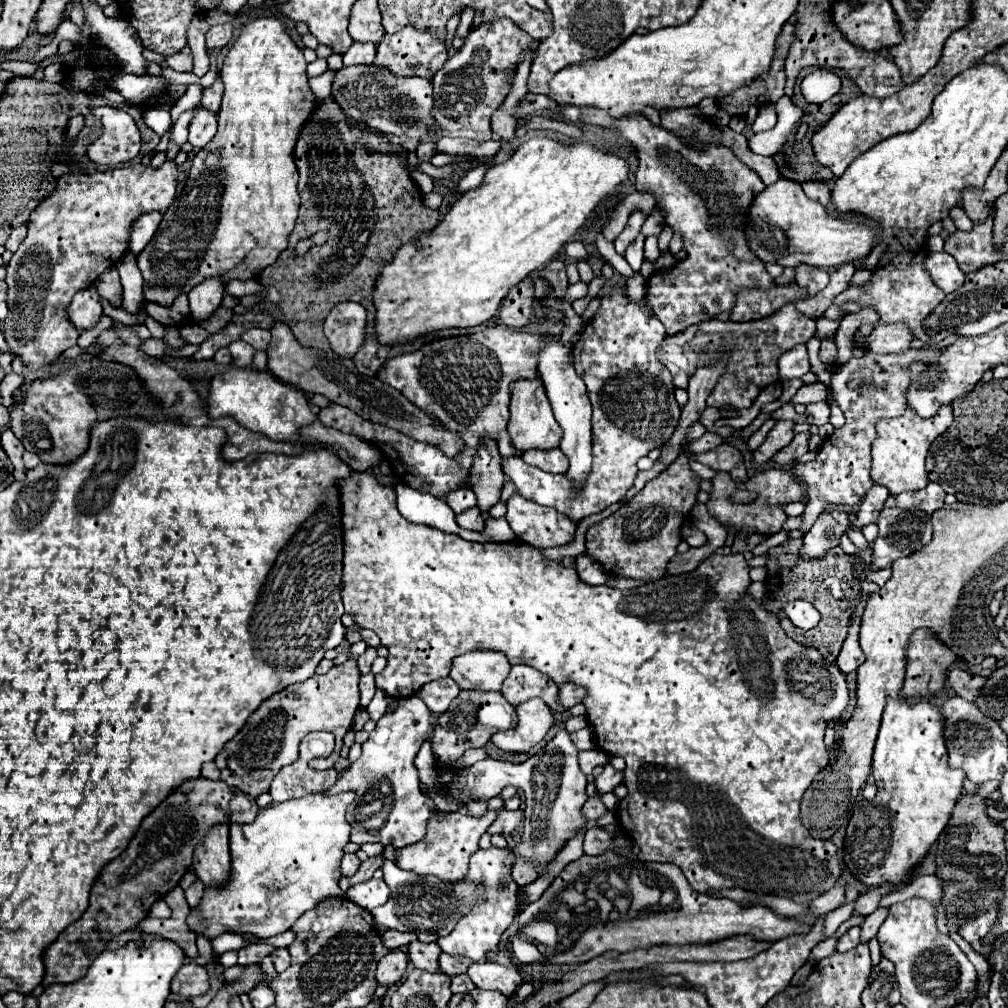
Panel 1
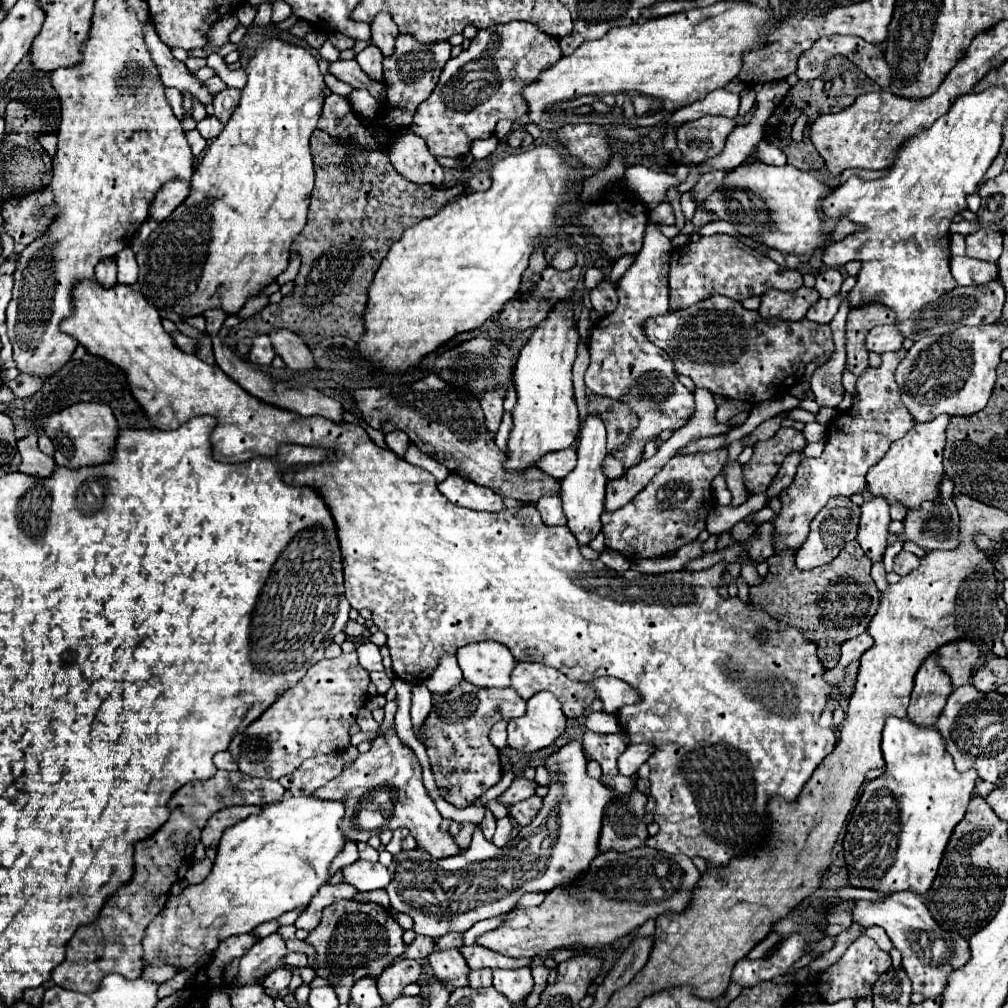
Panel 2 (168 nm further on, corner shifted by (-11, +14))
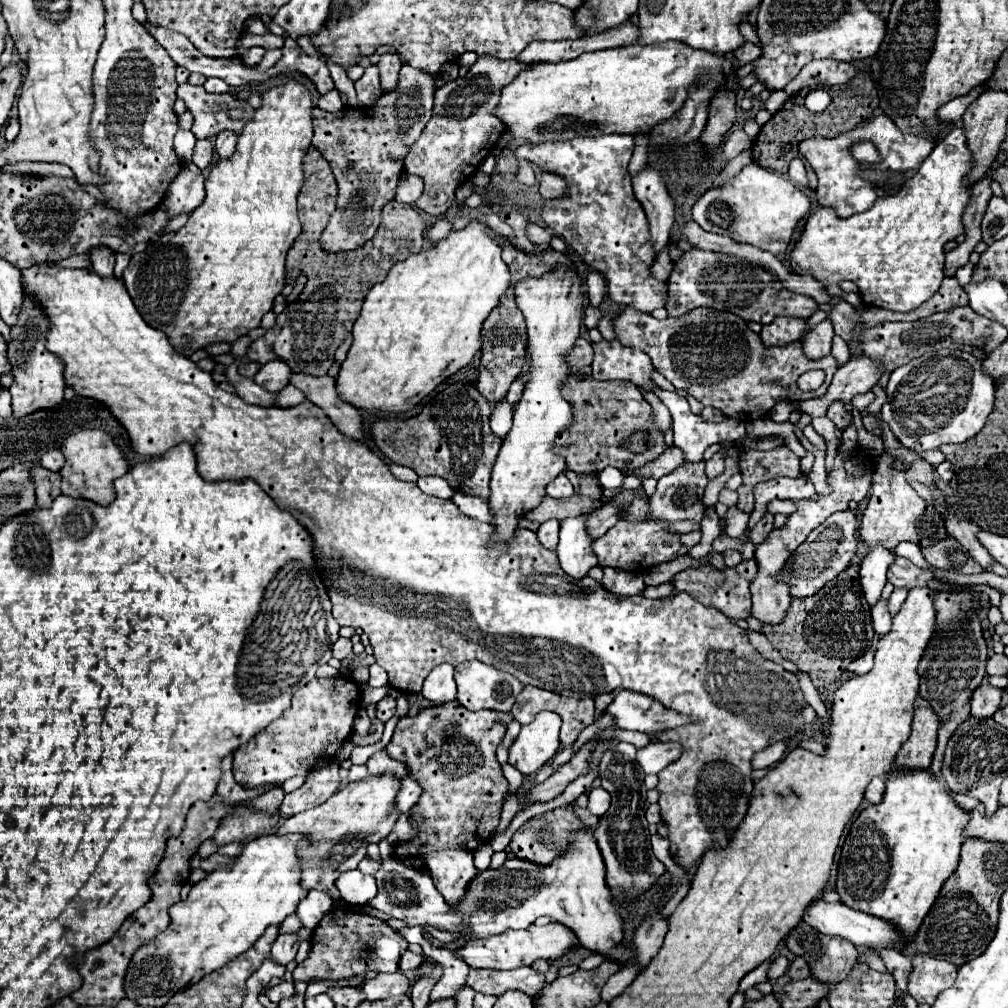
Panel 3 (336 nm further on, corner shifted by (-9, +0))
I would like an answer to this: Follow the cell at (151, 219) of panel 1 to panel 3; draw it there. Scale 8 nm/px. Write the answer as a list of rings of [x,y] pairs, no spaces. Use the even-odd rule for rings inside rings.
[[[184,162],[182,172],[166,192],[164,204],[168,208],[168,214],[174,218],[178,214],[190,214],[194,208],[198,208],[198,204],[202,204],[204,196],[206,190],[202,170],[192,162]]]

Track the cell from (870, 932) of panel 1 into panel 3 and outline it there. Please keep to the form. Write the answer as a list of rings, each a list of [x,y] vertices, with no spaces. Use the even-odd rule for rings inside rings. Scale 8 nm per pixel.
[[[882,948],[880,958],[884,960],[888,972],[894,976],[896,986],[898,986],[898,1002],[904,1004],[904,996],[908,994],[908,978],[912,972],[912,960],[900,954],[894,948]]]

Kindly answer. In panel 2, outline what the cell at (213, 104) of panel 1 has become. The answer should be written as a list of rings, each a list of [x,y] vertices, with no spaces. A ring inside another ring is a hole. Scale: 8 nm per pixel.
[[[226,88],[226,90],[218,92],[216,98],[214,98],[214,102],[212,102],[214,104],[214,116],[220,122],[226,124],[228,118],[230,118],[230,114],[234,112],[238,100],[240,100],[240,90],[236,90],[236,88]]]

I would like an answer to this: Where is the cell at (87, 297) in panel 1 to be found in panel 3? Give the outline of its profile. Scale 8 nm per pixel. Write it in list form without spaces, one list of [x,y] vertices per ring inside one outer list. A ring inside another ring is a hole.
[[[96,246],[90,252],[92,258],[92,268],[94,272],[98,272],[100,276],[112,276],[112,268],[114,268],[114,250],[106,248],[106,246]]]

